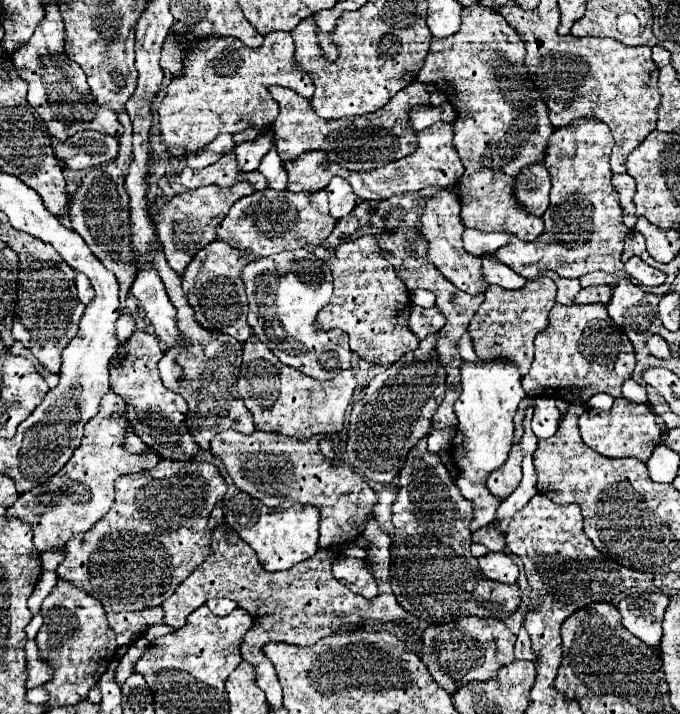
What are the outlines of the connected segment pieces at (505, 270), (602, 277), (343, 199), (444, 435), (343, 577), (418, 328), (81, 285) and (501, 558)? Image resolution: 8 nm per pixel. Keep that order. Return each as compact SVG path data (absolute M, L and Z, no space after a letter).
M482 256L482 278L488 284L498 284L508 290L518 290L526 284L526 280L522 276L514 274L514 270L510 270L510 266L502 266L502 262L494 262L494 258L490 258L490 256Z
M592 272L592 274L582 276L582 278L580 278L580 284L582 284L582 286L590 286L590 284L610 284L610 286L614 286L614 284L616 284L616 276L618 276L618 274Z
M332 178L330 184L324 188L328 192L328 200L330 200L330 216L332 218L342 218L346 214L352 212L352 208L356 206L356 194L352 190L352 186L344 180L344 178Z
M442 428L442 430L432 430L428 436L428 450L430 452L440 452L440 450L448 450L454 438L454 428Z
M338 554L334 558L332 574L334 574L336 580L346 584L354 594L360 594L364 598L374 598L378 594L378 586L374 582L374 576L366 568L364 560Z
M412 306L408 326L410 326L410 330L416 334L418 340L424 340L426 336L436 334L436 332L442 328L444 322L446 322L446 318L438 312L438 308L424 310L424 308L420 308L420 306Z
M76 274L76 288L78 288L78 300L82 304L88 304L92 298L94 298L94 288L90 286L90 280L84 276L84 274Z
M488 552L486 556L478 558L478 564L484 576L490 580L504 584L514 584L518 580L518 566L504 552Z

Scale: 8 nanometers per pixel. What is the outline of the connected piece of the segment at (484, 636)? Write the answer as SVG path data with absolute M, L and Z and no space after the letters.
M470 616L460 618L458 622L428 626L420 640L420 658L434 682L454 694L454 690L460 690L470 682L488 682L502 666L514 662L514 642L516 634L512 634L502 620Z

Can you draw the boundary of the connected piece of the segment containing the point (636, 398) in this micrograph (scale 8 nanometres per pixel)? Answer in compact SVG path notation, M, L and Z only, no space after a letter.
M632 378L622 384L621 390L622 394L624 394L628 400L632 400L632 402L648 402L646 390L644 390L640 384L636 384Z

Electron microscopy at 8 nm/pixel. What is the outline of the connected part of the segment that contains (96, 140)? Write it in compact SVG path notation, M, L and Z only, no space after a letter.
M92 130L78 132L66 138L66 142L52 136L50 142L56 158L72 170L84 170L98 164L106 164L118 156L118 140Z

